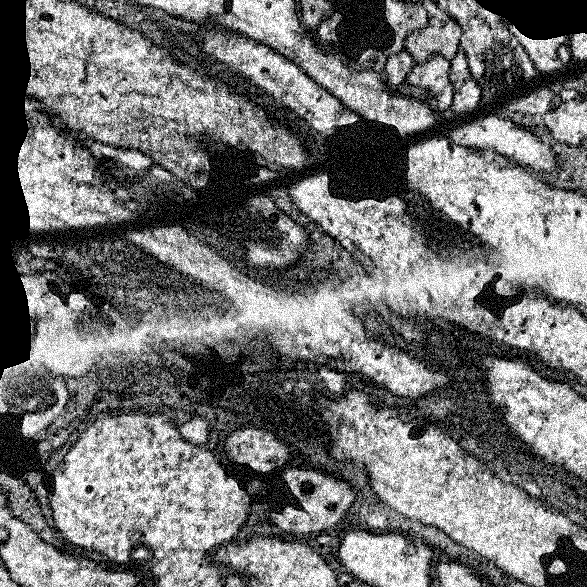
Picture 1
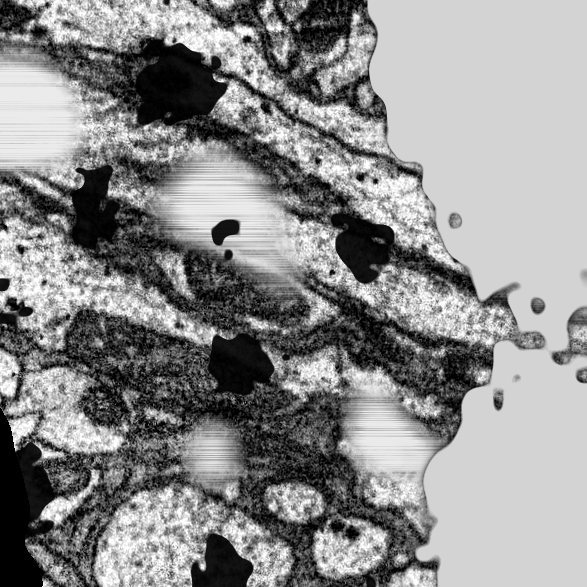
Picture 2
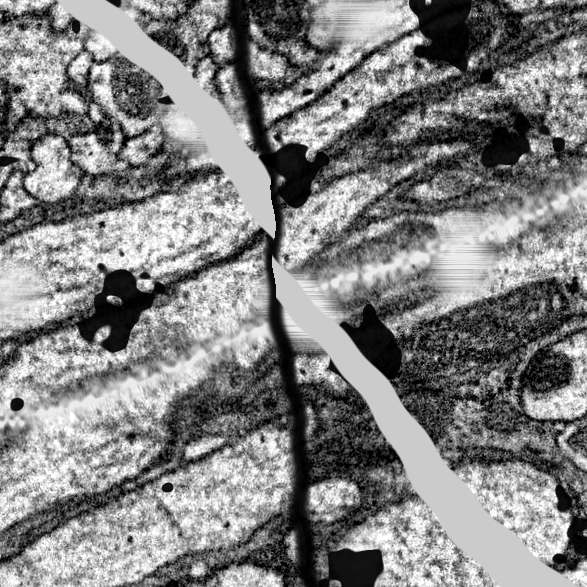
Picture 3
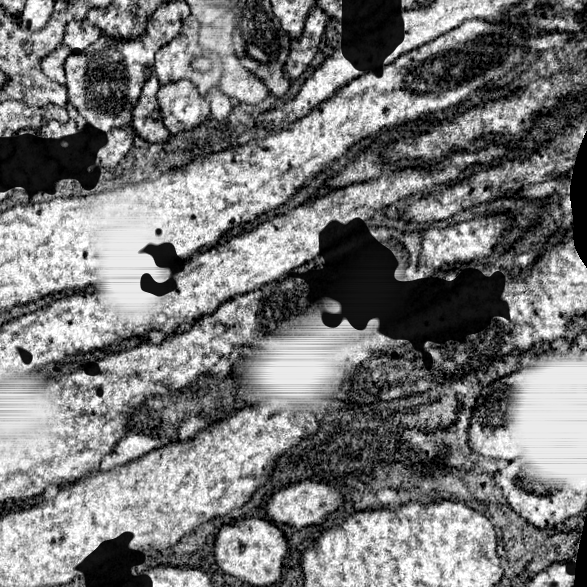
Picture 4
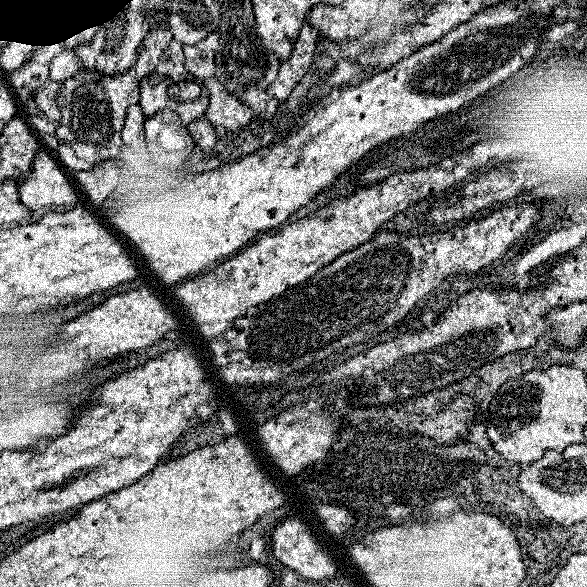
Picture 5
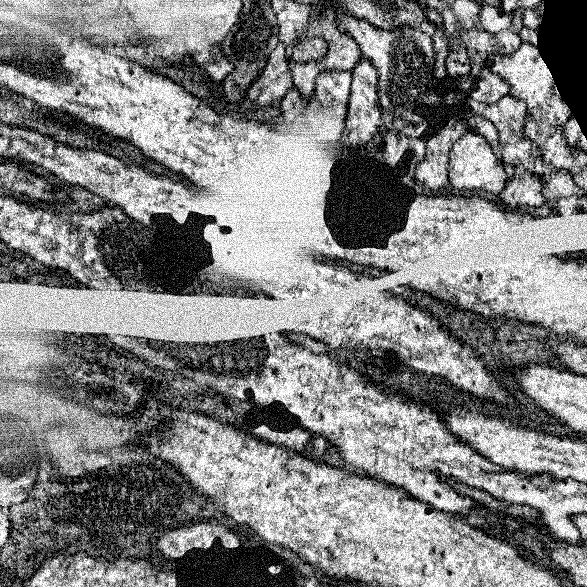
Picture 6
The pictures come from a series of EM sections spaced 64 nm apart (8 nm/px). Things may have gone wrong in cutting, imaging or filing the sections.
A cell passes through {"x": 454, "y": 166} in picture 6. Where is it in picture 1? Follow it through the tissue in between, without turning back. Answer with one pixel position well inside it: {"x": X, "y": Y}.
{"x": 577, "y": 117}

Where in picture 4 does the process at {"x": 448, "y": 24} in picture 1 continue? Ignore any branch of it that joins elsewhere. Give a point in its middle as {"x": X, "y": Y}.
{"x": 173, "y": 62}

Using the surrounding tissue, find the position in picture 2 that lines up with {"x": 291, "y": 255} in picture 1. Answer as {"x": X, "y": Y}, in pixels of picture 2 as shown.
{"x": 297, "y": 313}

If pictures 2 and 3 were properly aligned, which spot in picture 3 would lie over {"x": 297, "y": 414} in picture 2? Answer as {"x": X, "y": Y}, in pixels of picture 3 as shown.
{"x": 319, "y": 410}

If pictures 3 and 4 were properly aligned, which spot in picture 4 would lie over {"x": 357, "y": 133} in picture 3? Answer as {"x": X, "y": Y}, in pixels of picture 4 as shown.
{"x": 331, "y": 159}

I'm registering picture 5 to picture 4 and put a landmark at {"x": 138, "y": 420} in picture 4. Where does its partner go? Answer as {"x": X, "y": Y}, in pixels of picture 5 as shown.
{"x": 179, "y": 421}

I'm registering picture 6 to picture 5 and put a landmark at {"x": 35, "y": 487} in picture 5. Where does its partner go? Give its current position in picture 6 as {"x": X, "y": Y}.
{"x": 520, "y": 503}

